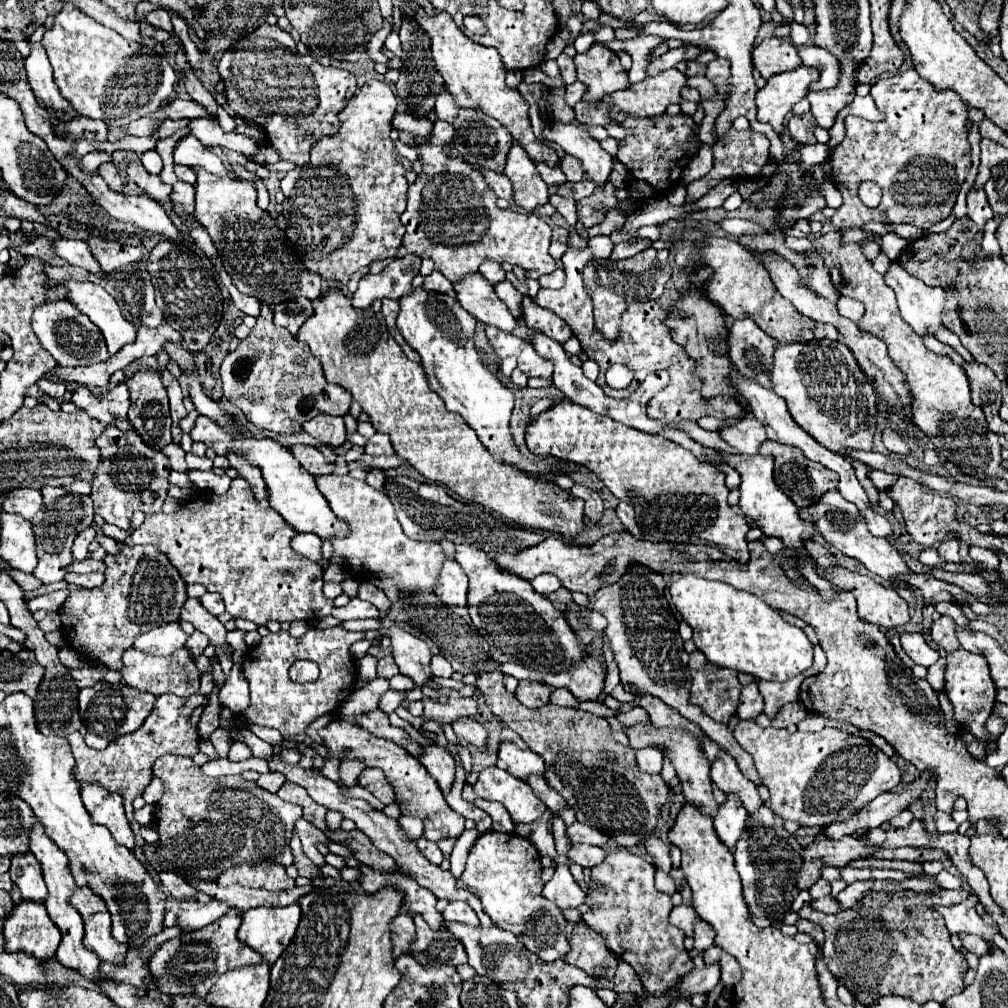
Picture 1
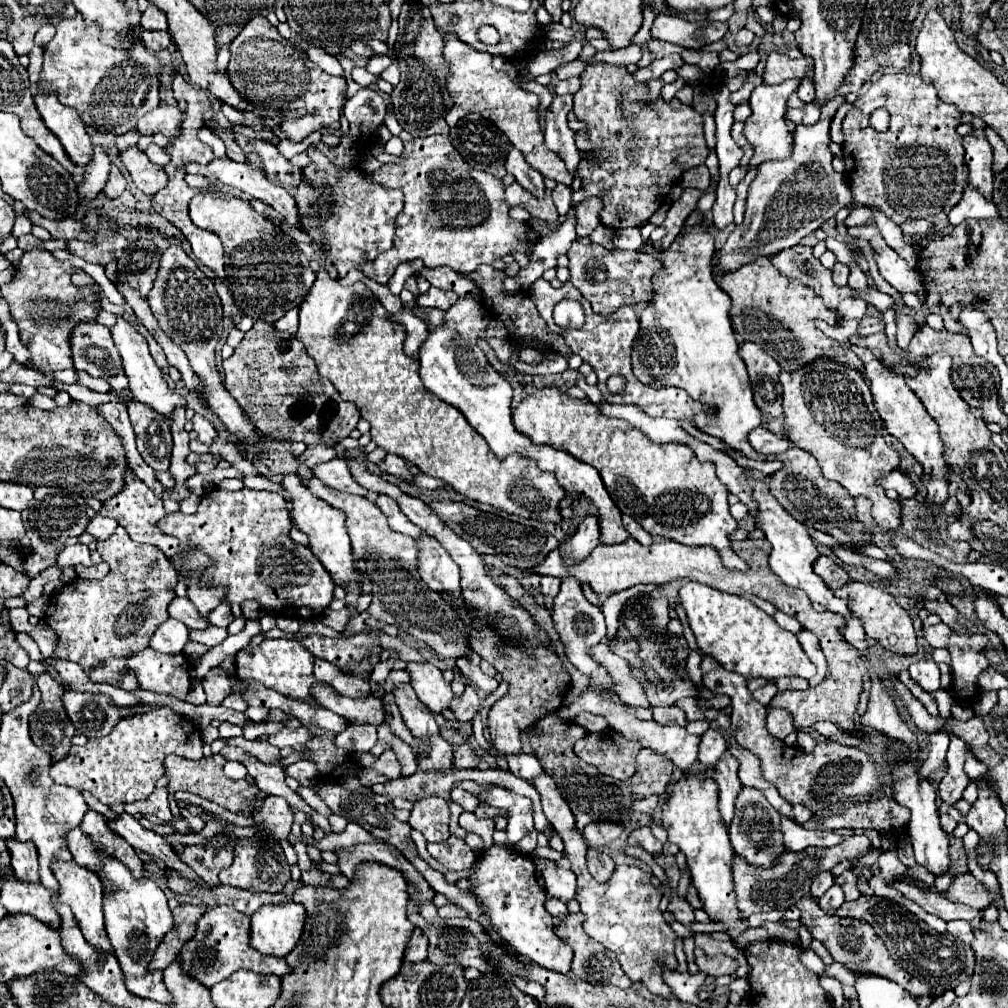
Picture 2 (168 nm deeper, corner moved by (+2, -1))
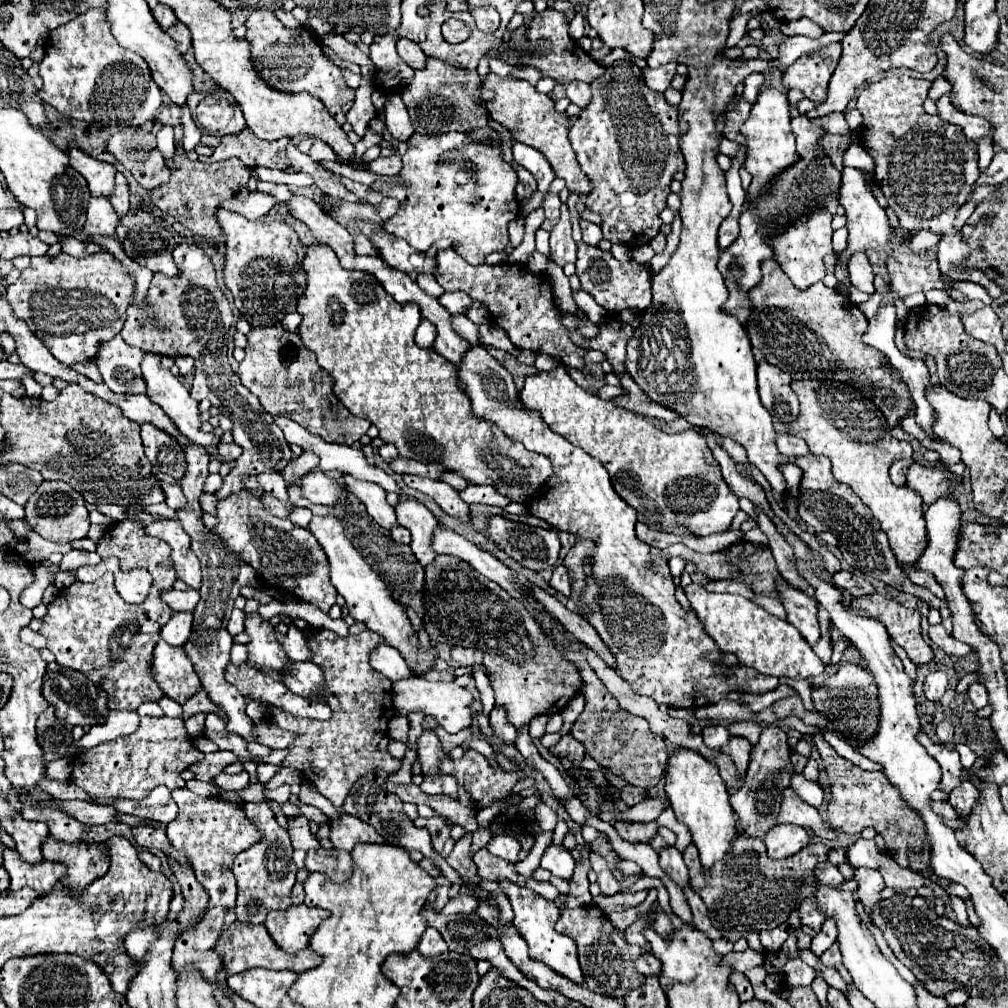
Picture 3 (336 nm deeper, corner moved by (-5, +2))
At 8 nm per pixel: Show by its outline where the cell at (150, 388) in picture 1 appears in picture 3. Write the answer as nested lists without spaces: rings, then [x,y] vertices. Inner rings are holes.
[[[142,423],[140,427],[144,453],[154,469],[172,475],[174,479],[180,479],[186,471],[186,461],[178,441],[174,441],[174,437],[170,437],[168,433],[162,433],[162,429],[158,429],[156,425]]]

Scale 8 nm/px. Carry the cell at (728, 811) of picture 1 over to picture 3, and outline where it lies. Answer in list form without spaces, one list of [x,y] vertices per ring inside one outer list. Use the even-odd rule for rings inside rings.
[[[732,737],[732,739],[728,741],[728,745],[724,745],[720,751],[732,757],[732,761],[734,761],[734,765],[736,765],[736,777],[742,779],[742,777],[746,775],[746,769],[748,769],[752,745],[750,745],[746,739]]]

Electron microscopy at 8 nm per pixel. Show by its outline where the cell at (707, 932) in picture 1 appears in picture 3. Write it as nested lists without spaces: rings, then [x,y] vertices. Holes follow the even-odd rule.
[[[666,847],[660,853],[660,867],[664,869],[664,873],[680,887],[686,889],[688,887],[688,869],[682,861],[682,853],[676,847]]]

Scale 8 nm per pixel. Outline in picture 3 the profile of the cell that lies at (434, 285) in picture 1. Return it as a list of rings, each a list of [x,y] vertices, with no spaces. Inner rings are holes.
[[[454,291],[454,293],[444,293],[442,297],[438,297],[438,301],[446,307],[448,313],[464,313],[472,299],[464,293],[464,291]]]

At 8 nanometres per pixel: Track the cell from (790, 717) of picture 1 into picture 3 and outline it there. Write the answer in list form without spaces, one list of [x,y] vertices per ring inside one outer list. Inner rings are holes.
[[[766,725],[760,741],[754,745],[750,755],[750,767],[744,777],[742,789],[738,789],[734,795],[730,795],[730,803],[738,815],[738,819],[744,823],[742,835],[750,837],[766,837],[766,833],[778,823],[780,813],[780,801],[782,801],[782,789],[790,785],[790,777],[794,775],[794,765],[790,763],[790,747],[788,747],[788,735],[776,727]]]

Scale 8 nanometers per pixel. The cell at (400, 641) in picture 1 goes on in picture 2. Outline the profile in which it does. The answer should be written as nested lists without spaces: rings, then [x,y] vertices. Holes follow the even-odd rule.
[[[409,662],[407,672],[411,674],[411,686],[417,694],[417,698],[435,714],[443,714],[443,710],[449,710],[449,702],[453,700],[451,684],[443,680],[441,670],[433,664],[415,664]]]

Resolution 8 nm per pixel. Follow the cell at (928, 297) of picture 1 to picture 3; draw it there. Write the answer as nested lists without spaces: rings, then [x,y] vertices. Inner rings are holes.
[[[844,167],[842,171],[842,187],[840,187],[840,205],[846,209],[846,217],[848,217],[848,231],[850,231],[850,239],[848,239],[848,253],[856,253],[856,251],[870,251],[870,249],[884,249],[890,245],[892,239],[892,227],[888,225],[888,217],[886,211],[878,205],[876,197],[872,195],[870,185],[866,183],[866,175],[860,169],[852,169],[852,167]]]

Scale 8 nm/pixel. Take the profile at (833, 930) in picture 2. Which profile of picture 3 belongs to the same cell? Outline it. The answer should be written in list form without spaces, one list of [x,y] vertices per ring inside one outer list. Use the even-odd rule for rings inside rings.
[[[808,897],[800,905],[800,919],[802,919],[802,925],[812,927],[816,933],[818,929],[822,929],[822,911],[818,911],[818,905],[814,905],[814,897]]]

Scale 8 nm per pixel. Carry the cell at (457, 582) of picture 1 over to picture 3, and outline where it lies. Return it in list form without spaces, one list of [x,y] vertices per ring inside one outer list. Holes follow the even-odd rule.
[[[400,499],[396,505],[396,517],[398,523],[410,529],[412,533],[412,553],[420,561],[422,567],[434,565],[436,553],[432,549],[432,537],[434,529],[438,525],[438,519],[416,499]]]

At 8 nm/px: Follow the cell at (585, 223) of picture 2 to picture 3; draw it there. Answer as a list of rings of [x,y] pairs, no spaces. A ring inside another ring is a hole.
[[[580,219],[580,227],[582,227],[582,241],[588,243],[588,245],[598,245],[598,241],[602,239],[600,227],[586,221],[586,219]]]

